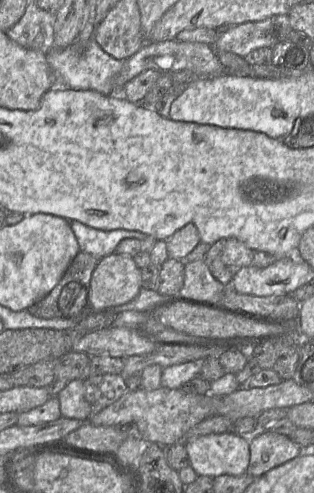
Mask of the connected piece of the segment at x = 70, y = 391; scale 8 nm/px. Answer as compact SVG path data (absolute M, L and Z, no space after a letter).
M75 379L67 383L57 395L61 416L86 421L92 415L92 408L85 397L84 380Z

